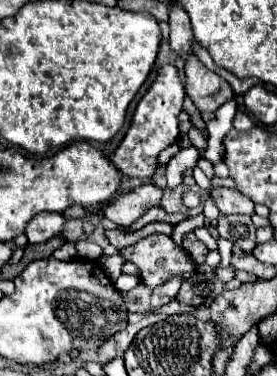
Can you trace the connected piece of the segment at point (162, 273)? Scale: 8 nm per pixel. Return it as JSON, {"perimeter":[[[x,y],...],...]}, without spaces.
{"perimeter":[[[148,235],[140,239],[136,245],[124,247],[120,255],[126,261],[132,261],[140,269],[140,279],[146,285],[160,285],[168,281],[174,275],[192,277],[196,271],[196,265],[188,257],[188,253],[172,241],[168,235]]]}

